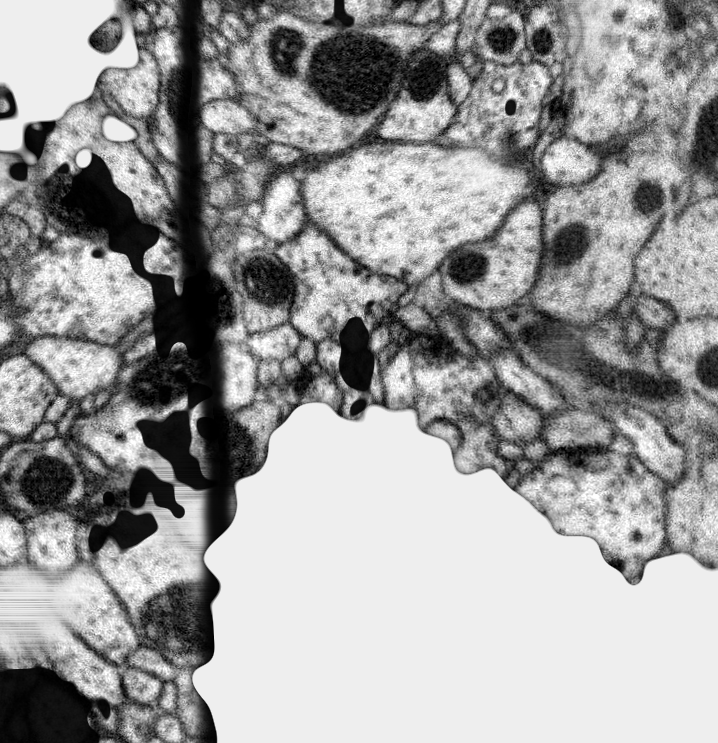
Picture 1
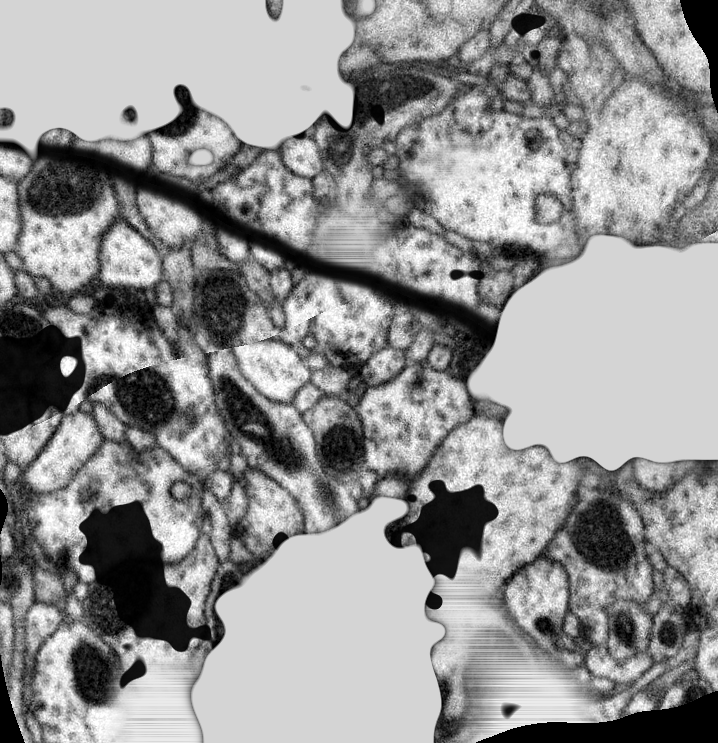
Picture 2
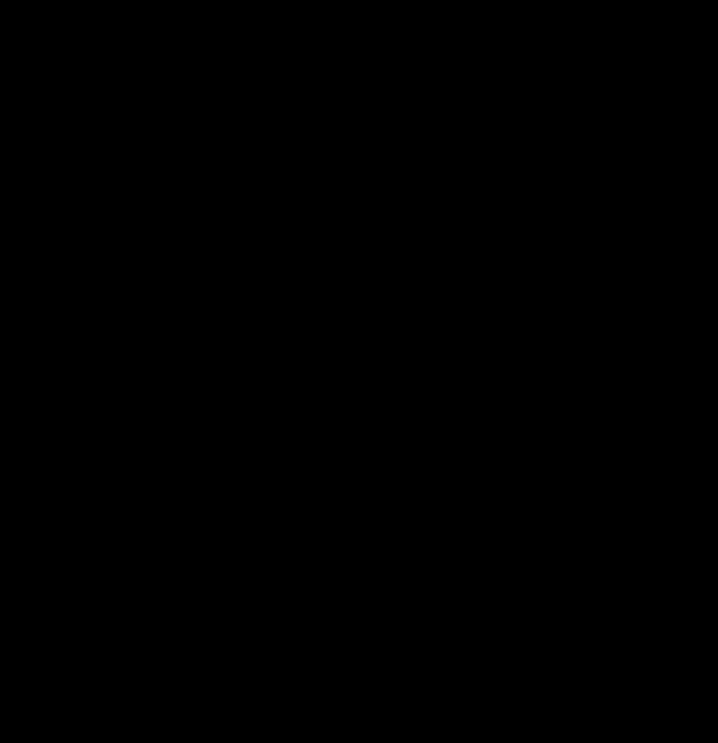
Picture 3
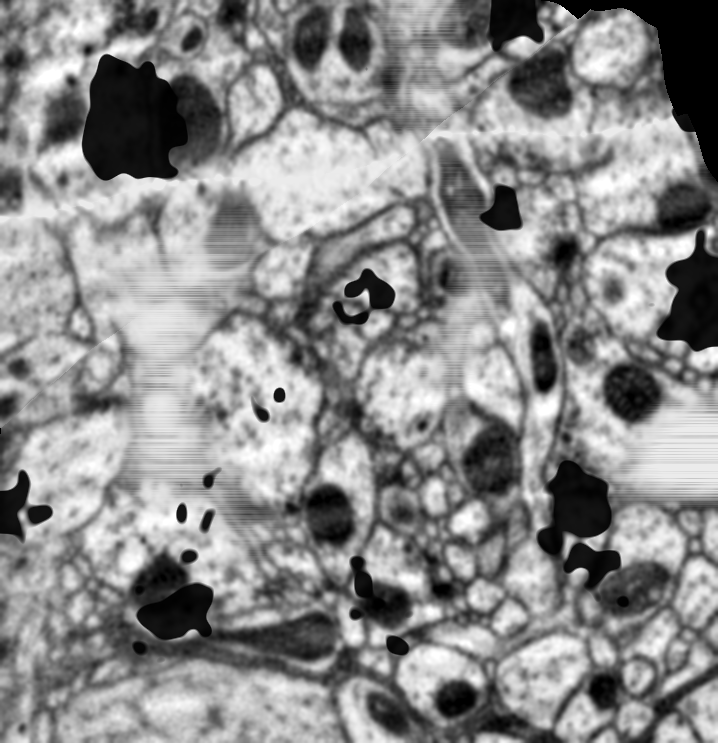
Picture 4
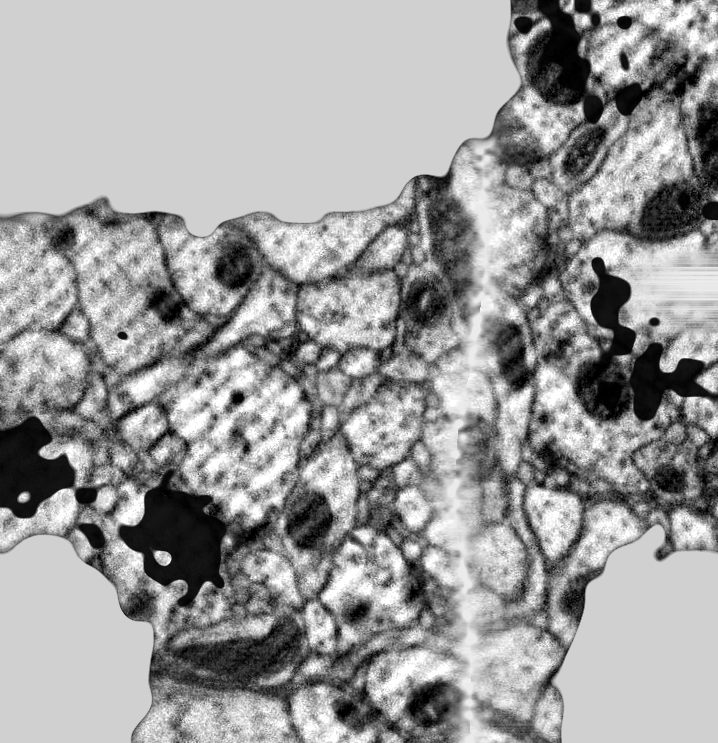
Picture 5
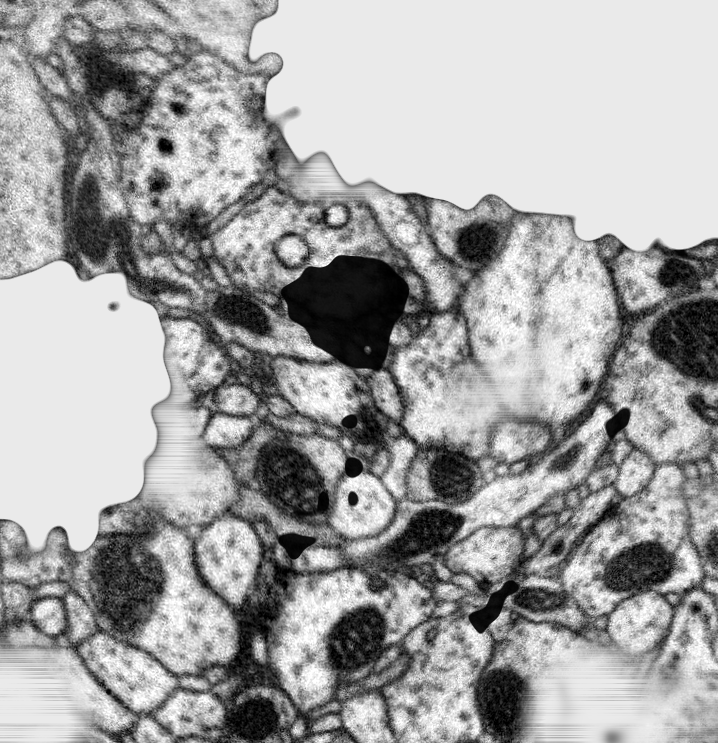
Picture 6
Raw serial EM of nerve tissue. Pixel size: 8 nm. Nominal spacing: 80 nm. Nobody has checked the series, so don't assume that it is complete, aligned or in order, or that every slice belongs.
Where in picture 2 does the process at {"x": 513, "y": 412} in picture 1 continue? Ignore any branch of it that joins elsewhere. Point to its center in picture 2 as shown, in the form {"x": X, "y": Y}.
{"x": 493, "y": 287}

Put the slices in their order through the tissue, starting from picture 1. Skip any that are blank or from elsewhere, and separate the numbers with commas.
1, 6, 2, 5, 4

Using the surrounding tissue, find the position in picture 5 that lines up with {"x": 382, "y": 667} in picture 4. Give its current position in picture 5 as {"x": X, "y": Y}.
{"x": 352, "y": 675}

